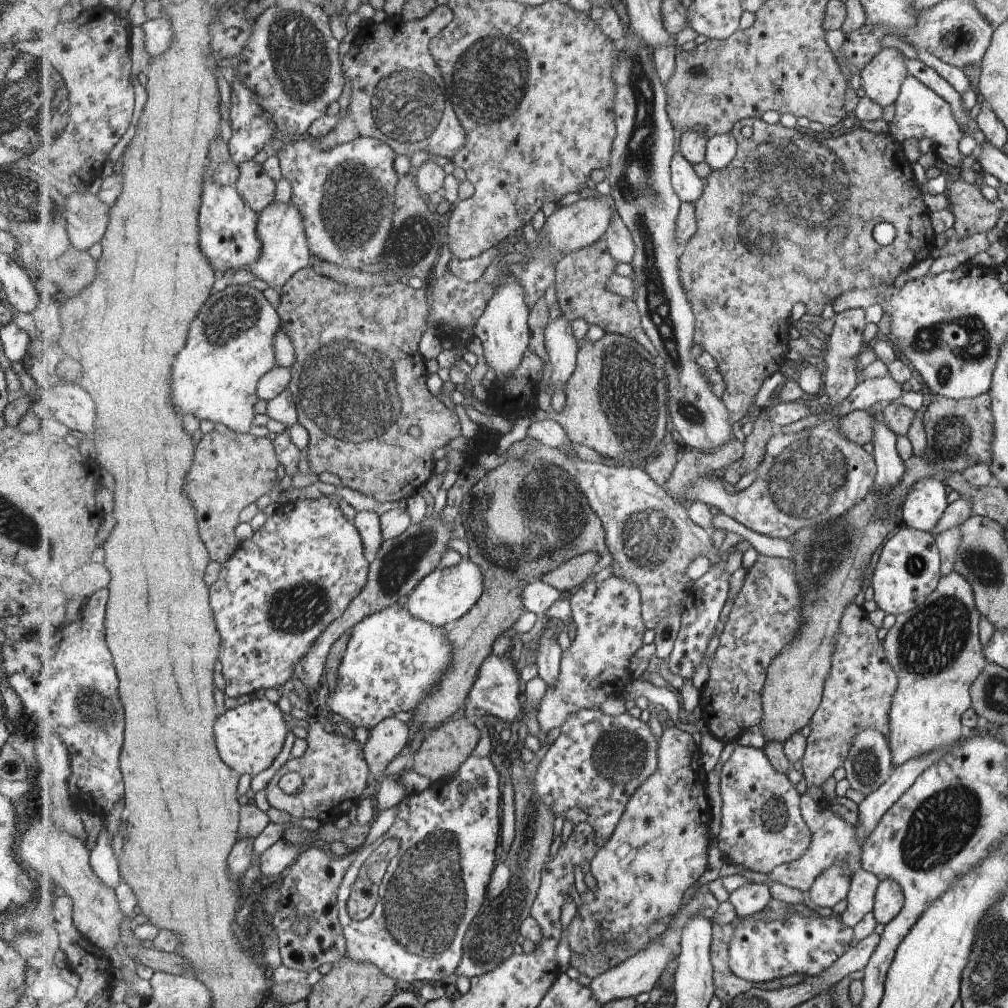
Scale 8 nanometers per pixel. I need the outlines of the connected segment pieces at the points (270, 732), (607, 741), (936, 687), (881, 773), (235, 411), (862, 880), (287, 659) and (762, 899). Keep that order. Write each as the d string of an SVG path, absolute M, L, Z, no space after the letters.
M255 700L238 706L221 715L216 723L216 740L220 756L239 775L248 774L251 778L257 776L269 766L273 766L273 762L285 746L290 727L281 708L269 700Z
M585 708L578 709L576 714L581 716L577 728L573 728L573 724L569 728L561 728L561 734L550 745L533 778L544 805L549 806L556 816L563 815L565 820L572 821L574 825L588 823L596 831L596 841L598 844L601 841L603 846L616 833L628 803L637 790L656 774L660 740L655 738L645 722L626 712L620 716L607 716L601 714L599 709Z
M952 571L950 574L942 576L939 584L936 586L936 590L933 590L929 597L925 598L925 601L918 605L916 608L905 612L904 614L897 615L895 618L895 624L888 630L884 639L885 659L888 660L892 670L896 672L896 677L899 679L899 684L896 686L894 697L892 698L891 709L888 711L888 730L889 730L889 746L893 746L893 765L902 765L906 761L910 761L913 758L924 756L925 754L932 753L933 750L944 749L945 747L954 746L960 740L960 719L963 717L965 710L968 710L971 705L971 685L979 675L983 672L983 666L986 666L986 662L983 662L984 654L981 654L981 646L979 646L979 640L977 640L977 624L979 624L979 614L975 610L976 606L973 606L973 596L971 596L971 590L969 590L969 582L965 578L961 578L961 575Z
M876 728L861 732L854 739L852 750L844 763L844 769L847 775L846 778L851 782L852 789L862 793L865 798L880 790L881 786L885 785L885 780L890 778L889 772L891 772L889 750L887 750L885 736Z
M247 285L226 287L211 295L192 326L187 345L173 364L174 404L180 415L192 413L199 420L222 424L237 433L246 434L255 420L255 404L260 400L258 385L276 362L276 337L282 331L280 312L263 292Z
M863 868L852 874L851 890L849 890L846 898L846 909L839 916L843 924L849 927L858 927L862 917L873 912L879 883L874 873L869 873Z
M327 496L317 499L300 499L287 504L280 504L274 513L267 518L263 526L256 532L253 538L243 541L236 554L222 564L221 576L219 580L210 587L210 606L212 607L214 618L218 630L222 637L222 650L220 653L220 662L222 665L222 675L226 680L225 694L227 697L237 699L247 694L255 694L257 690L269 690L271 688L281 691L289 687L291 676L295 675L297 664L313 649L316 641L333 625L333 622L343 617L343 614L352 605L353 600L357 598L368 585L370 564L365 554L364 540L361 538L360 531L355 527L354 522L349 522L347 516L343 514L341 506L337 500L331 500Z
M767 883L745 885L730 894L729 901L733 904L739 918L747 919L762 912L771 902L771 890Z

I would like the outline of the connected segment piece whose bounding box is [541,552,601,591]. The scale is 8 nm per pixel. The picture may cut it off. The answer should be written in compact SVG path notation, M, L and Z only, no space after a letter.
M597 552L578 555L577 558L570 559L556 570L545 574L541 580L559 591L573 590L587 583L591 574L596 574L595 568L598 568L600 556Z

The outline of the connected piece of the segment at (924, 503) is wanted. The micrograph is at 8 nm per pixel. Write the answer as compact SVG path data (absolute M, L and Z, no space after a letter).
M923 476L912 486L901 506L901 518L906 527L929 532L940 521L945 506L945 488L933 476Z

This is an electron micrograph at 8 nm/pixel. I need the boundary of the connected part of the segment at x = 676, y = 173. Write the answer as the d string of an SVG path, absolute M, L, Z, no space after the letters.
M677 145L672 161L672 182L683 203L697 203L704 194L704 180L695 171L694 165L680 152Z

